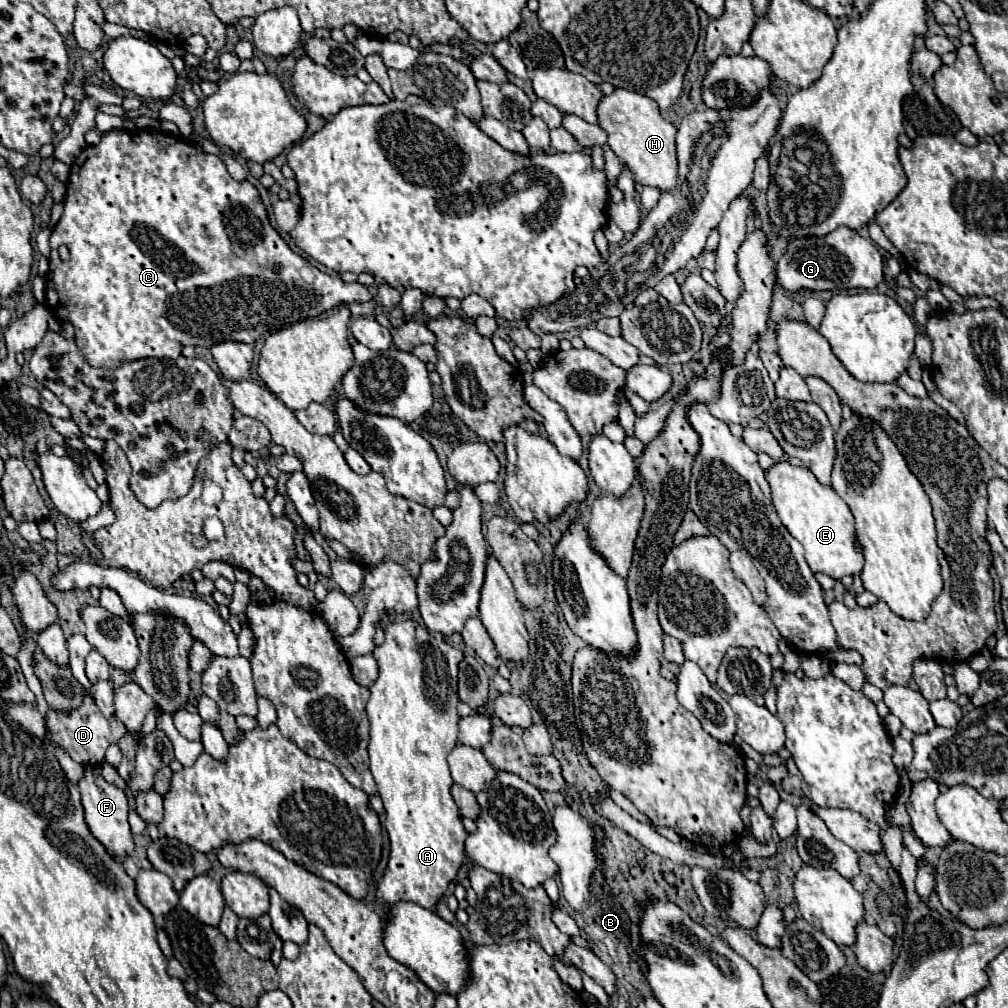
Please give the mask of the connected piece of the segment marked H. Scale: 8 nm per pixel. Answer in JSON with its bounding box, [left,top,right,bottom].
[597,88,677,192]

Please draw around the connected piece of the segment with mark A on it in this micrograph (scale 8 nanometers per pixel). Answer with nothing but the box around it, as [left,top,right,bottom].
[367,622,467,914]

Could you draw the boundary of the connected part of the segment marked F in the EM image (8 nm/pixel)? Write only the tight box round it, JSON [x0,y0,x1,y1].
[77,764,133,860]

